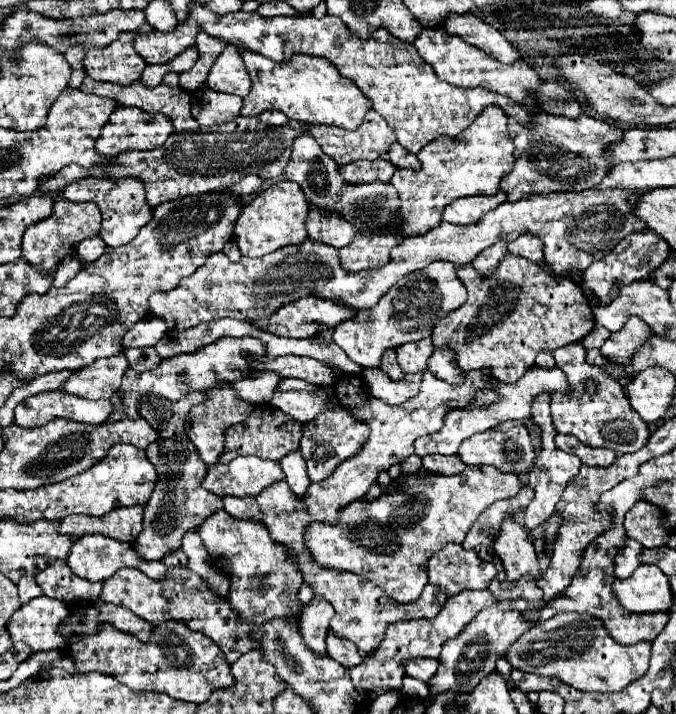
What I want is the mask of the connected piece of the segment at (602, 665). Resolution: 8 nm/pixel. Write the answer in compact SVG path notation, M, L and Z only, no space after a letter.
M556 613L552 619L534 625L524 637L516 639L504 657L512 669L548 675L580 691L610 693L622 691L636 679L636 671L632 673L632 651L636 651L636 645L626 647L616 643L600 619L584 613Z

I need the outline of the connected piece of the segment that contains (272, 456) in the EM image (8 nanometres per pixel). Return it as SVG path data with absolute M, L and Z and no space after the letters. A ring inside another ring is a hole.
M260 405L252 411L252 415L245 422L226 430L224 455L220 457L220 463L230 463L238 455L256 455L260 459L270 459L274 463L280 463L280 459L288 455L288 451L298 449L300 435L302 435L302 425L298 421L290 419L272 405Z

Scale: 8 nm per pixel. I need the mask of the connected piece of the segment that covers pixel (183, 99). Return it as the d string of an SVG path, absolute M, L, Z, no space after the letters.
M84 77L80 91L110 97L122 107L128 105L128 107L140 107L142 111L148 111L148 113L162 113L174 121L190 117L188 91L184 91L180 87L168 87L164 83L154 89L144 87L142 81L136 81L128 87L120 87L114 83L100 83L90 77Z

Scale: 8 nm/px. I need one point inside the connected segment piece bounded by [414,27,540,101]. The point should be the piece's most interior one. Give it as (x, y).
(459, 63)

